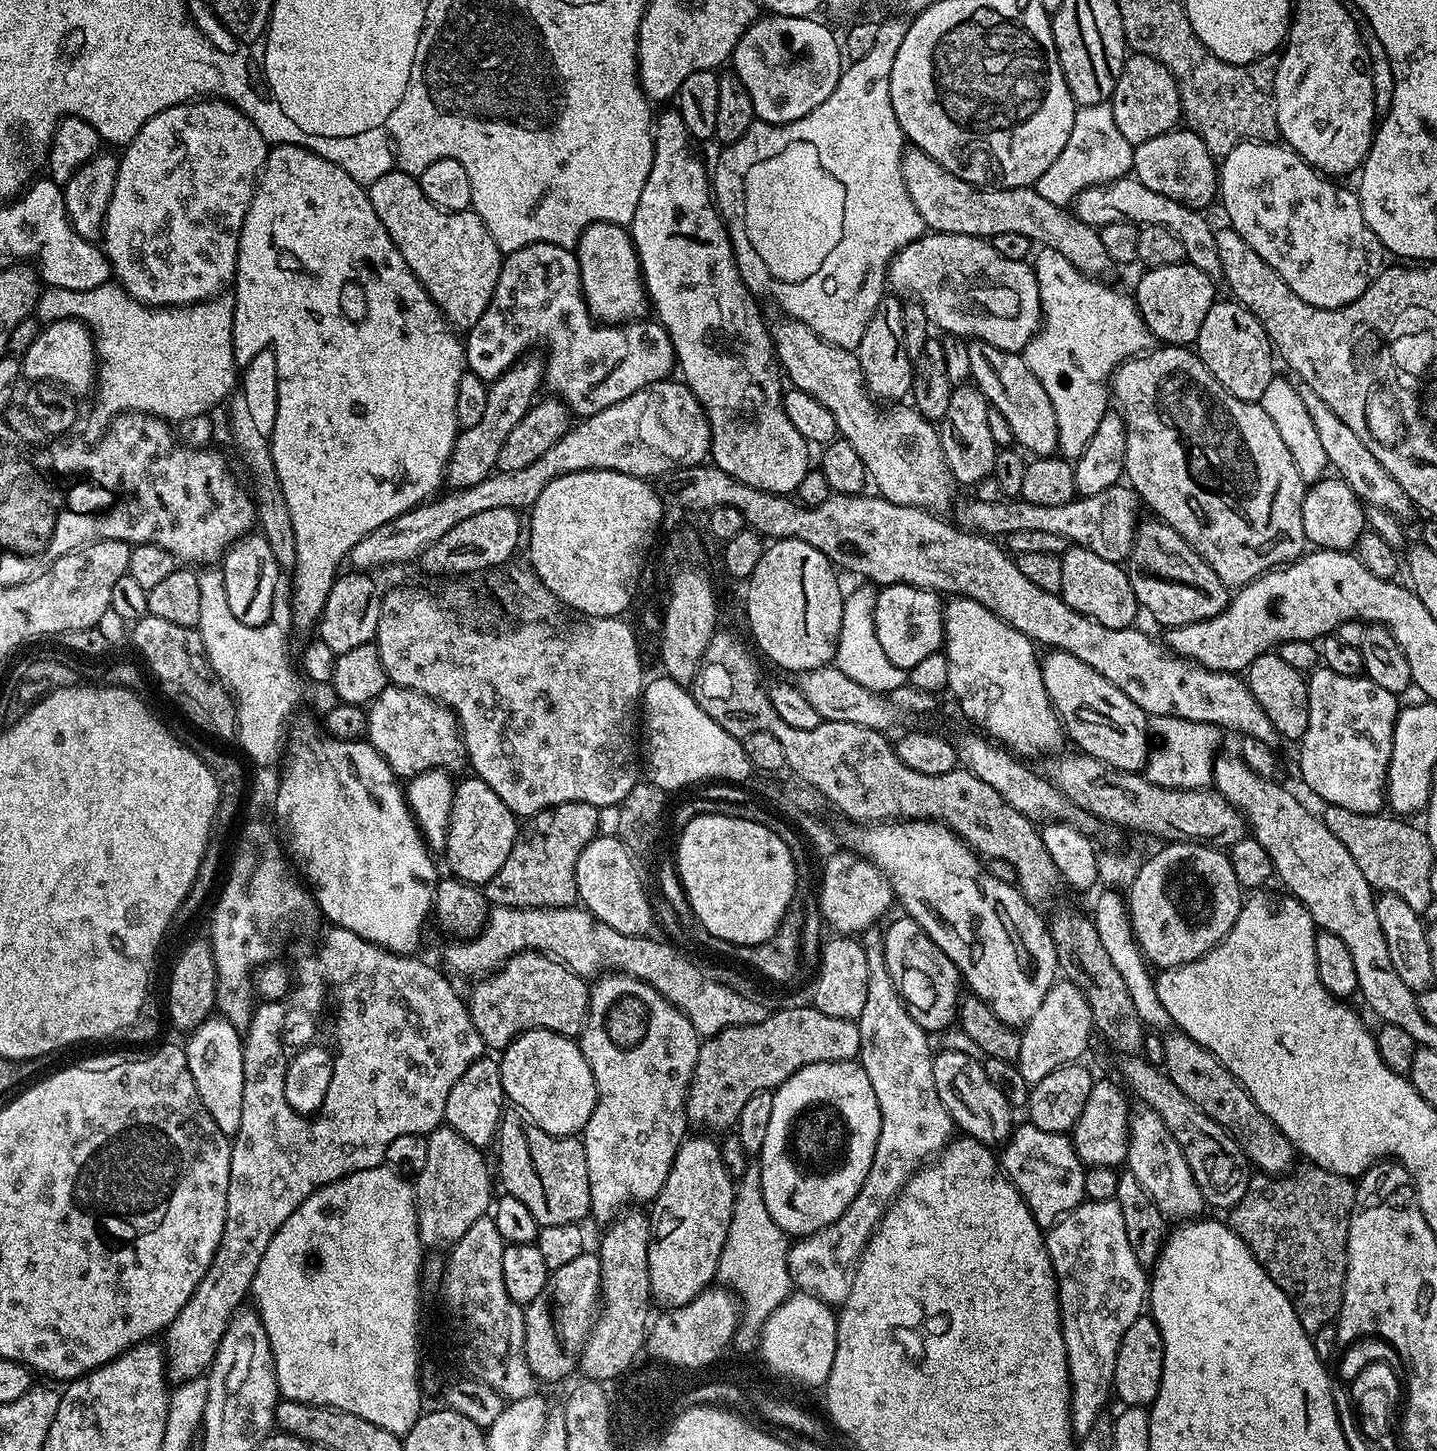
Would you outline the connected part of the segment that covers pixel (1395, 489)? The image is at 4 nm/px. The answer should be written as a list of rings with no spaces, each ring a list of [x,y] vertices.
[[[1300,384],[1298,389],[1302,402],[1306,402],[1306,410],[1310,410],[1310,419],[1318,430],[1318,439],[1326,449],[1329,465],[1334,472],[1336,468],[1335,475],[1348,483],[1361,504],[1368,508],[1386,510],[1401,522],[1409,522],[1408,520],[1418,516],[1418,509],[1406,490],[1402,490],[1402,486],[1398,486],[1398,482],[1388,476],[1382,462],[1378,462],[1378,458],[1370,454],[1368,441],[1358,438],[1358,434],[1354,434],[1354,430],[1350,430],[1350,426],[1346,426],[1346,422],[1342,422],[1342,418],[1338,418],[1338,414],[1334,414],[1334,410],[1330,410],[1330,406],[1326,406],[1326,402],[1322,402],[1322,398],[1318,398],[1318,394],[1314,394],[1308,384]]]

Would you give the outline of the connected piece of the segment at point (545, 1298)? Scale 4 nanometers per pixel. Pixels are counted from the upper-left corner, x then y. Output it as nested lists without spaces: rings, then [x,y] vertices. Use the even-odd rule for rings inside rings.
[[[586,1250],[574,1258],[574,1262],[566,1262],[566,1266],[551,1269],[546,1286],[534,1302],[528,1304],[524,1311],[524,1353],[527,1365],[533,1377],[542,1380],[560,1380],[568,1376],[577,1367],[580,1349],[584,1343],[588,1329],[594,1323],[594,1317],[600,1304],[600,1257],[595,1251]]]

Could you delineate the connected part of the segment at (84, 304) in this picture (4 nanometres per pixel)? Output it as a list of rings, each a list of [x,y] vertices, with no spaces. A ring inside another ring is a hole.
[[[109,282],[102,286],[94,287],[93,290],[66,290],[64,287],[47,287],[40,295],[36,304],[35,317],[41,323],[49,324],[55,320],[81,320],[92,333],[92,338],[96,342],[96,355],[98,357],[98,389],[100,388],[100,399],[98,404],[101,409],[113,408],[113,413],[123,414],[128,412],[142,412],[150,416],[160,417],[167,422],[179,422],[194,415],[211,413],[215,404],[220,404],[231,397],[238,384],[238,365],[234,358],[232,349],[232,315],[236,297],[232,294],[221,294],[210,300],[203,300],[201,304],[185,304],[182,308],[154,308],[150,304],[143,304],[129,296],[125,288],[121,288],[119,283]]]

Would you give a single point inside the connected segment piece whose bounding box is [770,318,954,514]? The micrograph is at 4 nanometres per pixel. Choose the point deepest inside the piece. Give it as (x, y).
(901, 449)

